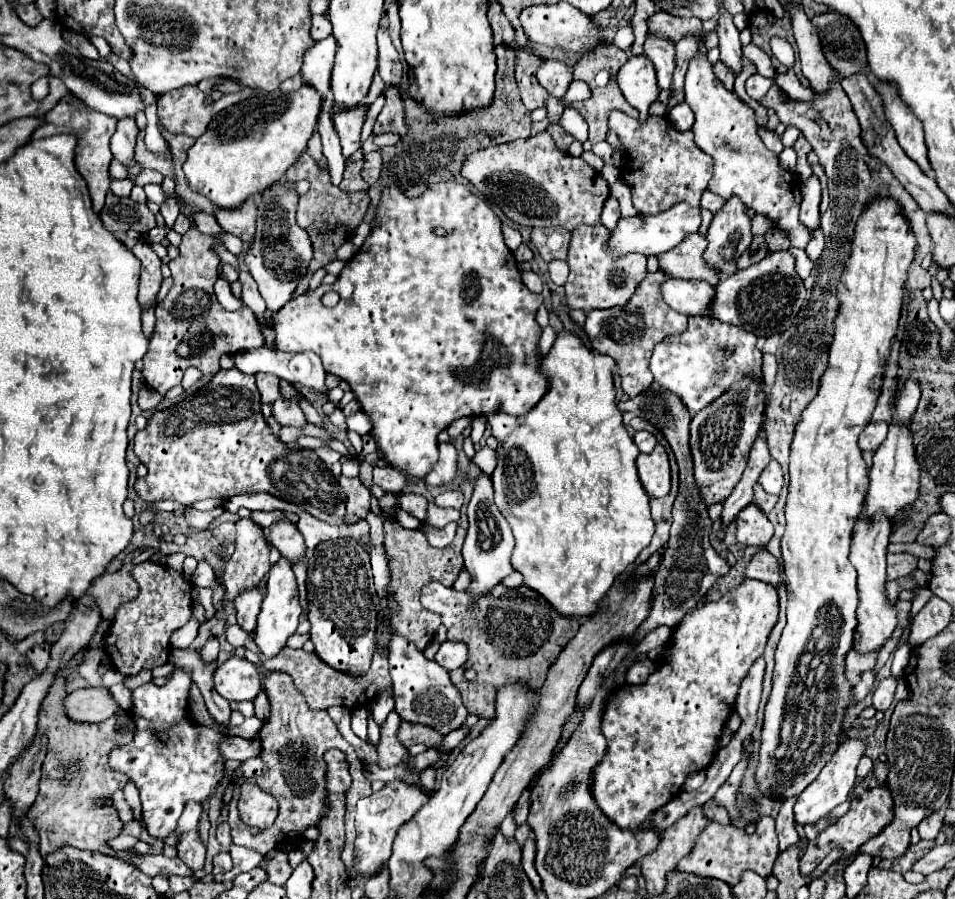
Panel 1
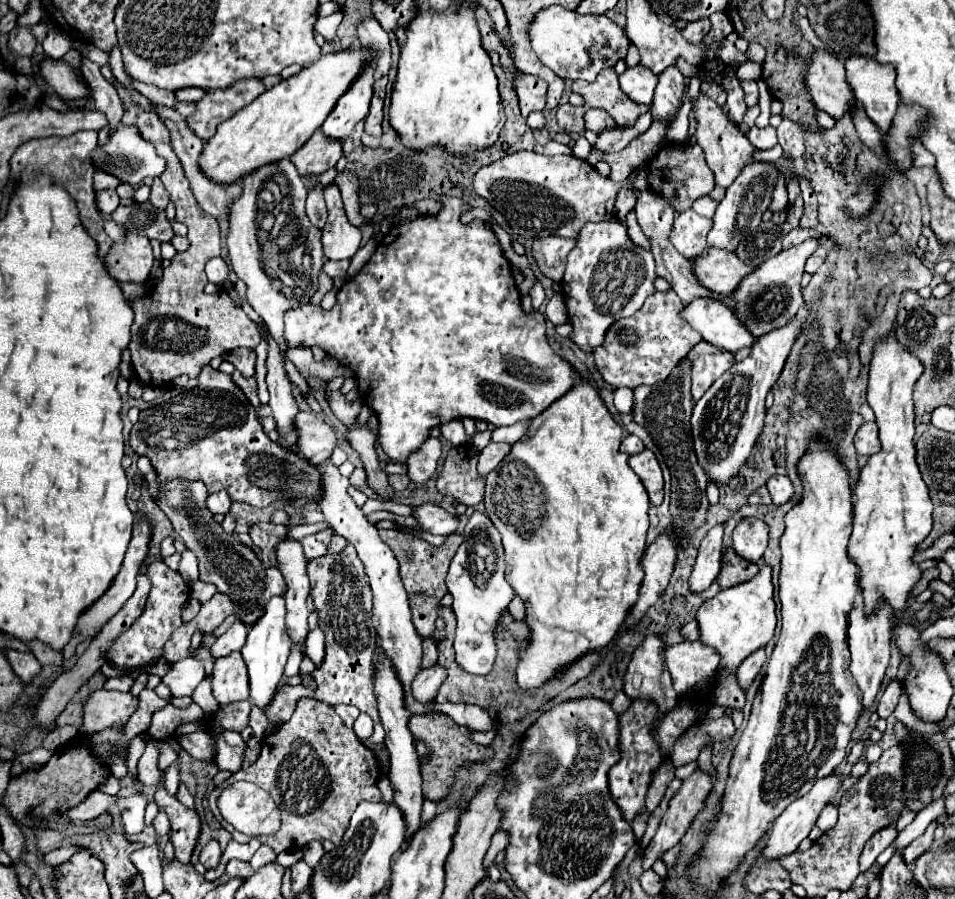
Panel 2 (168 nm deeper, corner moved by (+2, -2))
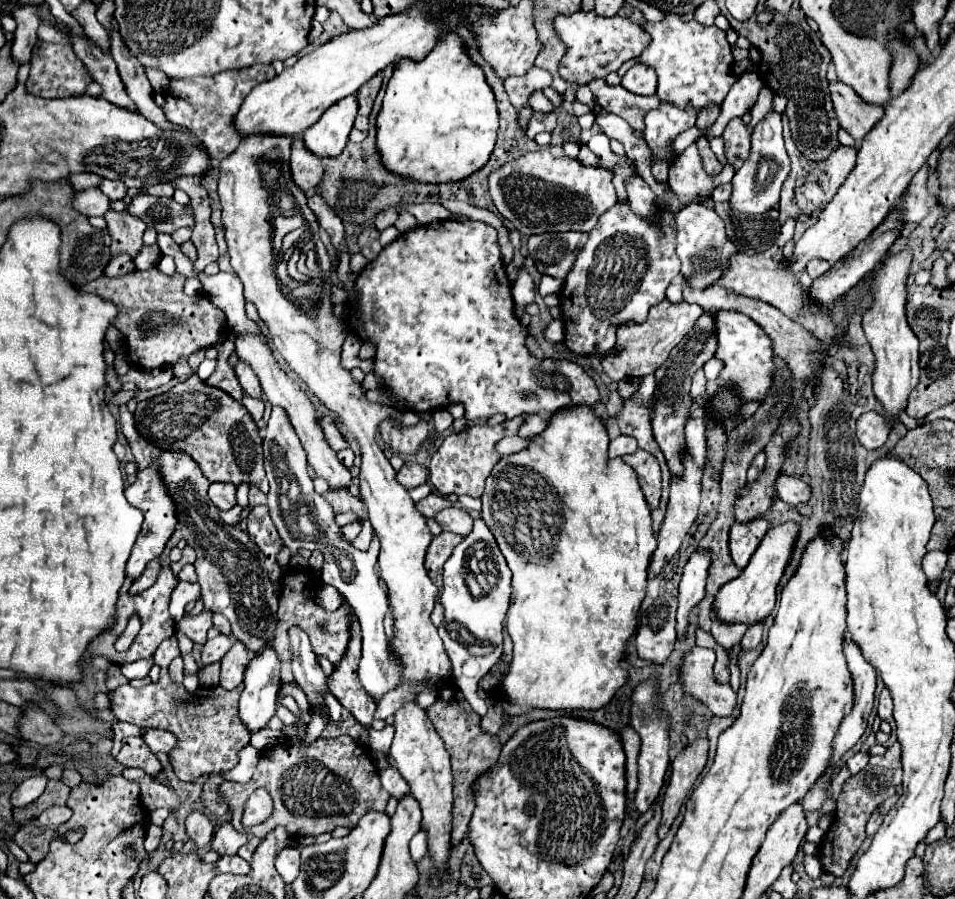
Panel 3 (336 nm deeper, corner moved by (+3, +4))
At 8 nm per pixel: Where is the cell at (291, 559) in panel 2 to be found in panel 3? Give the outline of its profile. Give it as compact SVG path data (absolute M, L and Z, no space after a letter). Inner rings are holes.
M292 627L290 629L290 645L294 651L292 669L294 669L296 683L306 693L308 703L310 703L310 711L322 711L322 717L326 721L328 719L328 705L324 701L324 693L328 691L328 685L326 685L326 675L322 673L322 667L318 665L316 655L312 653L310 639L302 629Z

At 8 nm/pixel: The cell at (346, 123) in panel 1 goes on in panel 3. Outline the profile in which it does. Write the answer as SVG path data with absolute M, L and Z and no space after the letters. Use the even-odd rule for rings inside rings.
M294 137L292 141L290 171L292 171L292 181L300 187L300 191L308 191L310 187L316 187L324 171L322 159L316 159L316 155L312 155L298 137Z

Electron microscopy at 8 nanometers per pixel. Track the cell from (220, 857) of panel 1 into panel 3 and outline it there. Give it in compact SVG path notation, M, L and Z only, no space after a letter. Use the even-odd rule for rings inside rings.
M194 809L186 817L186 833L196 843L196 849L204 849L210 843L210 839L212 839L214 827L212 827L210 819L206 817L206 813Z

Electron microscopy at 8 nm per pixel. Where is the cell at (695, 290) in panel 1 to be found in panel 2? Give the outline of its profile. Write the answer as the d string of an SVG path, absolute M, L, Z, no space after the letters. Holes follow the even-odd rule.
M697 297L689 305L683 305L681 317L701 333L705 341L737 353L741 347L753 345L753 335L733 315L733 311L713 297Z

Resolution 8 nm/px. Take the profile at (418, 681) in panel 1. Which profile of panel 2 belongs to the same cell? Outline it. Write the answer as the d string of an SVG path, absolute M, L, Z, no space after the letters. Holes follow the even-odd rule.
M327 463L323 469L323 497L321 497L321 511L325 515L325 521L335 529L337 535L345 537L359 553L359 559L365 565L365 573L367 573L367 581L373 589L373 615L377 619L377 633L381 639L381 647L387 653L387 657L391 659L391 665L397 673L397 679L401 681L403 689L405 689L405 709L409 709L411 715L427 715L427 713L435 713L433 703L421 703L411 695L411 685L417 677L417 673L421 673L423 669L423 651L421 651L421 637L417 635L413 623L411 623L411 611L409 611L409 599L407 593L403 589L401 577L399 577L399 563L393 555L393 551L389 549L387 543L381 541L377 527L371 525L363 511L353 503L353 499L347 493L349 487L349 479L343 477L339 473L339 469L333 463Z

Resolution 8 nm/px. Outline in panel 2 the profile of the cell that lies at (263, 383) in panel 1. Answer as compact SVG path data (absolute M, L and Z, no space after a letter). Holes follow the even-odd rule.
M239 371L233 373L233 381L243 389L243 393L247 395L247 399L251 401L251 405L255 409L259 409L259 397L257 397L257 379L255 377L243 377Z

